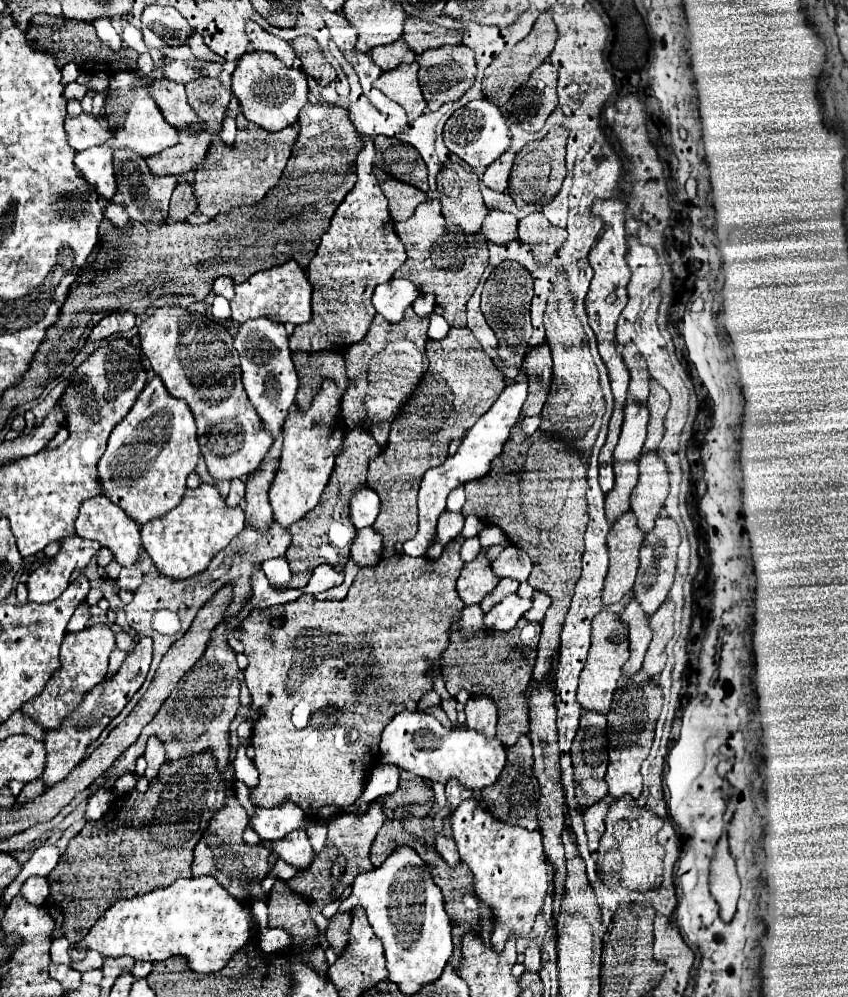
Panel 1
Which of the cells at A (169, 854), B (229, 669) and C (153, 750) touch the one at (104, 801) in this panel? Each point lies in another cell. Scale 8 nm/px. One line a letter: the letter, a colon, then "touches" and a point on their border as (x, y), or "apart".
A: touches (104, 813)
B: touches (100, 789)
C: apart

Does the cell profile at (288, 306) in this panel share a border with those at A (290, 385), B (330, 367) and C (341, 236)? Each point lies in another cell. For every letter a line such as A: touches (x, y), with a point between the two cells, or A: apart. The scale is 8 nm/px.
A: touches (263, 317)
B: apart
C: touches (311, 299)

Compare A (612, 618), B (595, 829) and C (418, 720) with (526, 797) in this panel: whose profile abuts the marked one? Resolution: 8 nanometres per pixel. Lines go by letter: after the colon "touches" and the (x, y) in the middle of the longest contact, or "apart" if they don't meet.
A: apart
B: apart
C: touches (500, 771)

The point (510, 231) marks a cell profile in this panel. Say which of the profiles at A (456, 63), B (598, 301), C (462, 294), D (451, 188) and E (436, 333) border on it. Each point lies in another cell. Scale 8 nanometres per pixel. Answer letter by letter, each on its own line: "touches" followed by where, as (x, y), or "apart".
A: apart
B: apart
C: touches (484, 236)
D: touches (483, 220)
E: apart

